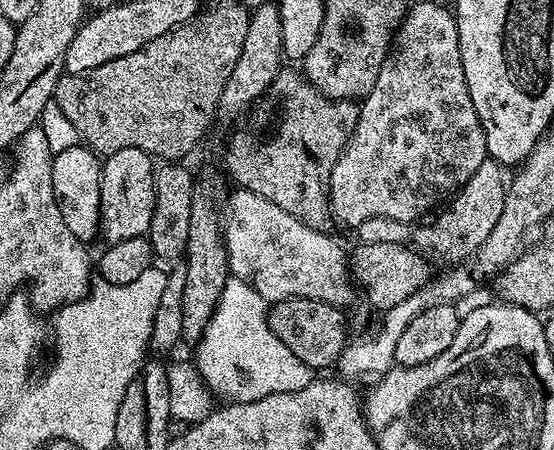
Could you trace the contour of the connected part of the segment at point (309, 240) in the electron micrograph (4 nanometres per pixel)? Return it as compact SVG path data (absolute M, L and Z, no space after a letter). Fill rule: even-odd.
M235 189L228 200L226 214L224 210L223 242L229 256L231 275L252 285L258 294L270 304L283 302L284 299L308 298L332 303L339 308L346 307L354 298L356 291L348 256L341 246L325 231L312 229L302 221L277 207L272 200L259 196L251 190Z

